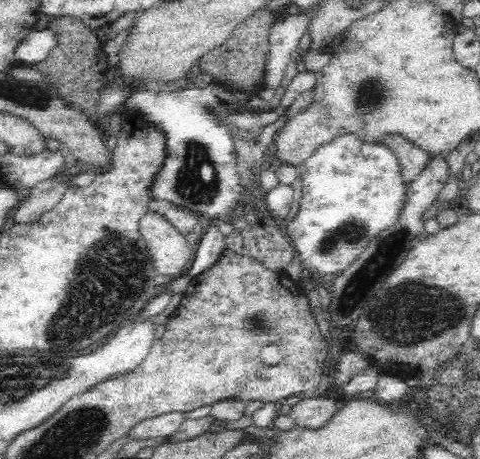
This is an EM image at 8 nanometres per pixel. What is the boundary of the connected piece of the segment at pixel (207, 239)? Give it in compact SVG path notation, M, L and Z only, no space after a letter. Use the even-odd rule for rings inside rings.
M215 219L215 222L208 226L198 239L199 245L196 248L196 254L193 255L195 260L186 272L192 279L199 276L205 269L209 269L221 257L221 251L225 247L223 234L217 229L218 223L219 219Z

